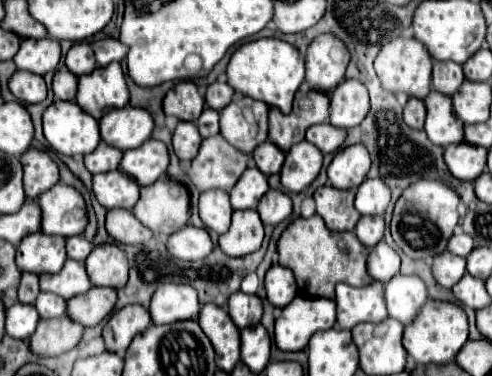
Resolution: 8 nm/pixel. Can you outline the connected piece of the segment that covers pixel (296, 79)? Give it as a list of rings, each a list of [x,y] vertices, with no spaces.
[[[262,38],[242,44],[228,62],[228,84],[254,100],[262,100],[268,106],[280,108],[284,114],[290,112],[294,94],[304,82],[304,56],[296,46],[282,42],[278,38]]]

